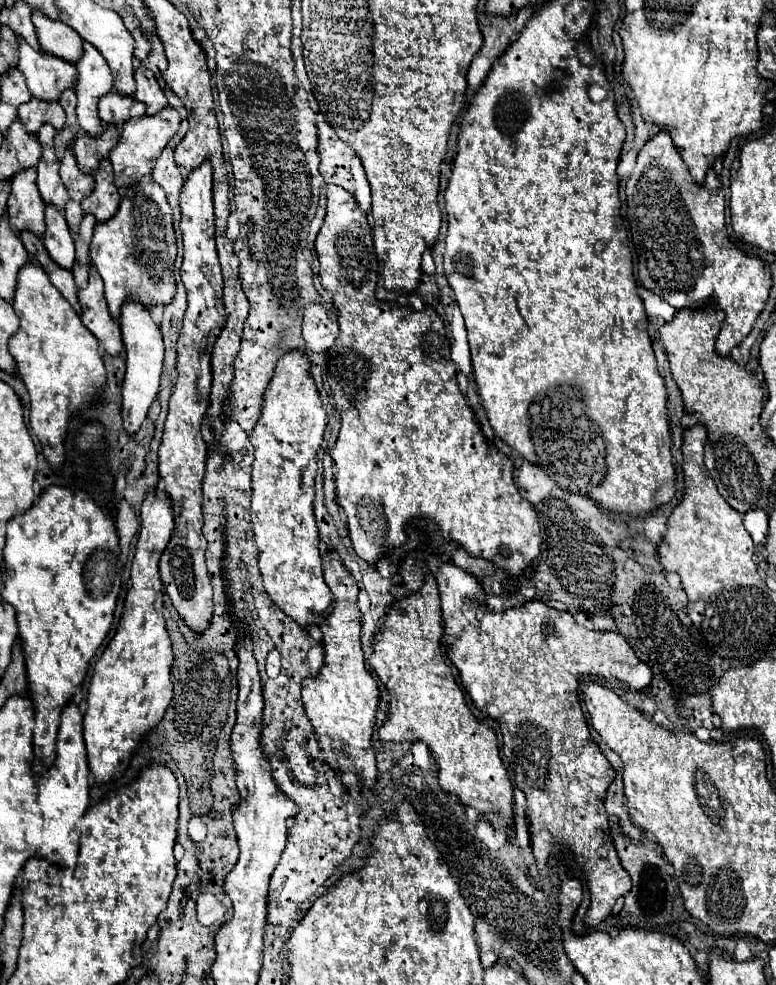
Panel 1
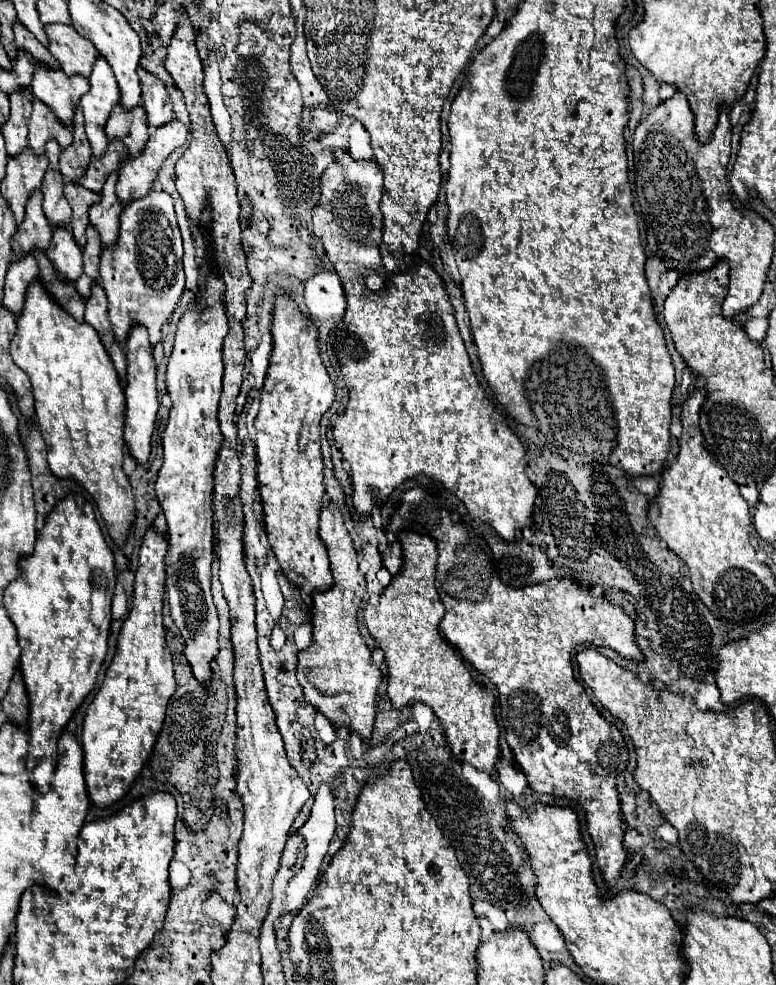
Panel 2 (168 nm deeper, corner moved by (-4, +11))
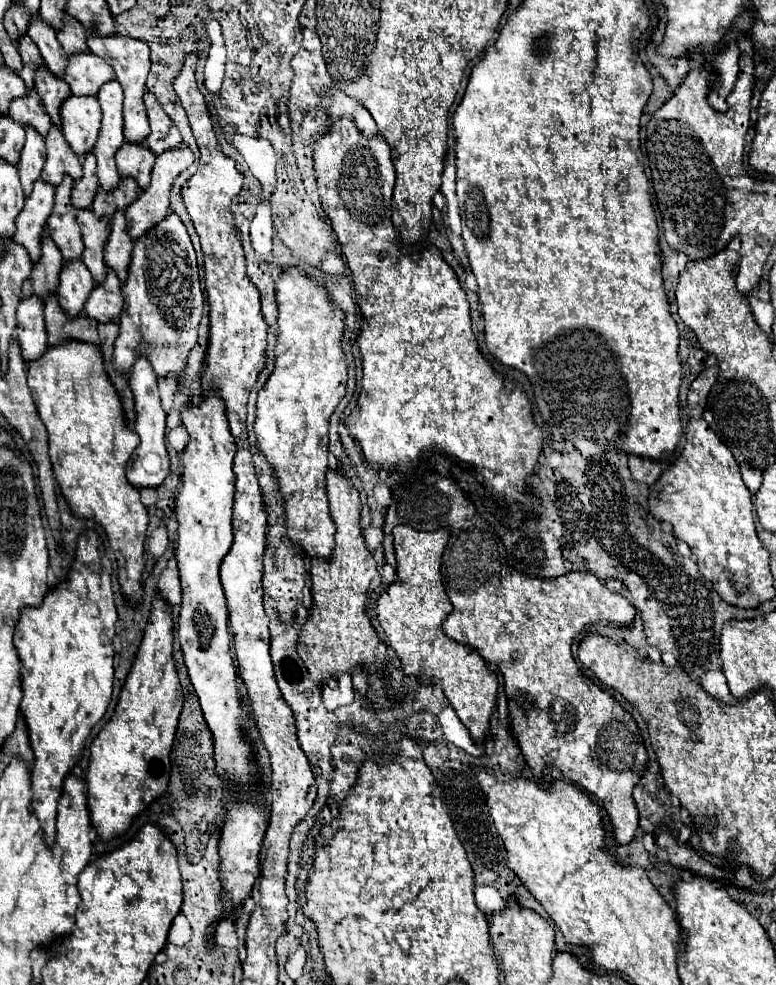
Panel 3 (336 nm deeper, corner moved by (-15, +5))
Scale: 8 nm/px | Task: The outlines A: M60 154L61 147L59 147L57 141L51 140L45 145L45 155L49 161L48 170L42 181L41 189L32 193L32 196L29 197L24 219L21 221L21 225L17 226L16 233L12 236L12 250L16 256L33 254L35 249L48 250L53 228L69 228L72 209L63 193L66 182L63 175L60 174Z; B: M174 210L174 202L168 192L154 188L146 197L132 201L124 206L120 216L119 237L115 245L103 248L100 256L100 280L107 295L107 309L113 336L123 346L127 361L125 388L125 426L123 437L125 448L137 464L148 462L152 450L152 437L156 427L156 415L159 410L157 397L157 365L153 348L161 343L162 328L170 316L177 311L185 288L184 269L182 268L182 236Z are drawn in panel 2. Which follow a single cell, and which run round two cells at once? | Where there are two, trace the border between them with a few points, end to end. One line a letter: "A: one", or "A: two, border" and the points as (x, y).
A: two, border (40, 190), (42, 196), (41, 208), (48, 224), (52, 228)
B: two, border (123, 345), (129, 332), (139, 324), (146, 330), (148, 341), (153, 347)

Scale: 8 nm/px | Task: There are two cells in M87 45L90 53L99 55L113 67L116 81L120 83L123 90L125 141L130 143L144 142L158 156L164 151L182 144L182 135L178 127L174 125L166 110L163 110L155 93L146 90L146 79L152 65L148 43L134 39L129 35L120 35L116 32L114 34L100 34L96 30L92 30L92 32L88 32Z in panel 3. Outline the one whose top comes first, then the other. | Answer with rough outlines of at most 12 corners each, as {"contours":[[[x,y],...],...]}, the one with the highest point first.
{"contours":[[[88,32],[90,53],[113,67],[123,90],[125,141],[150,132],[143,100],[148,43]],[[155,93],[143,100],[150,125],[145,145],[159,156],[182,144],[181,132]]]}

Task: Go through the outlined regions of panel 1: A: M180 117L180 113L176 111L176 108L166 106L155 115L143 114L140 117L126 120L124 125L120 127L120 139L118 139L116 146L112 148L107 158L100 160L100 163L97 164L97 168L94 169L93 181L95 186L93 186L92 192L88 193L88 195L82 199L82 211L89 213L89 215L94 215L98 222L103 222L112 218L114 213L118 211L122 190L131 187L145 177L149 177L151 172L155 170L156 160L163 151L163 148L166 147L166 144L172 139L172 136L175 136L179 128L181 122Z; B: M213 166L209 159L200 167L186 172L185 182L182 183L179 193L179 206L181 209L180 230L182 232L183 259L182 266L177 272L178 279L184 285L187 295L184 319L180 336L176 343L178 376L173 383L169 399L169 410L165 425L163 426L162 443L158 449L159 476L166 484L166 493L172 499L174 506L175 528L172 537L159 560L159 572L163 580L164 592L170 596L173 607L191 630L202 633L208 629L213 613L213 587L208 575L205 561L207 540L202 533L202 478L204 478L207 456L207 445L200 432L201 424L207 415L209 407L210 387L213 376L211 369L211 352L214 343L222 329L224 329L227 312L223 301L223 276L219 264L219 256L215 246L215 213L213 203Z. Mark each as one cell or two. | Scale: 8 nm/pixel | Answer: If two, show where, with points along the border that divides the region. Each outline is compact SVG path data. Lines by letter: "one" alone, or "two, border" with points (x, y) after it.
A: two, border (107, 156), (111, 163), (114, 182), (121, 190)
B: one

